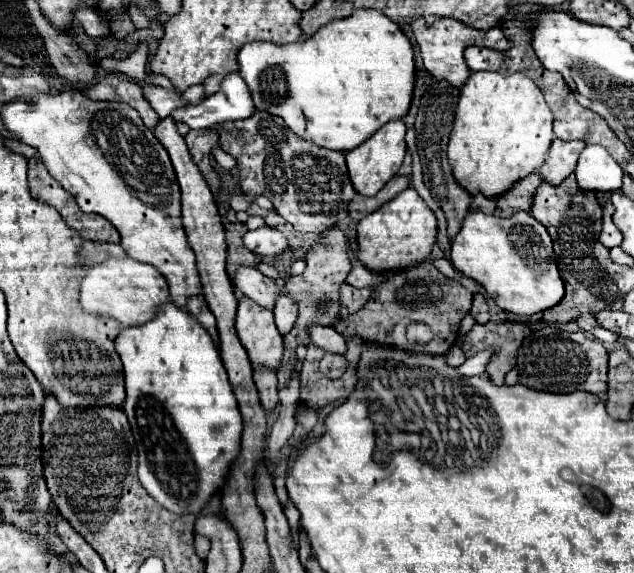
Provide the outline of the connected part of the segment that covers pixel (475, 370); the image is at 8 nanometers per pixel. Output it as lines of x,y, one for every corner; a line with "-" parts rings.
490,348
480,350
472,358
468,358
462,366
458,366
458,372
462,376
482,376
486,372
486,366
488,366
490,358
492,358
492,350

